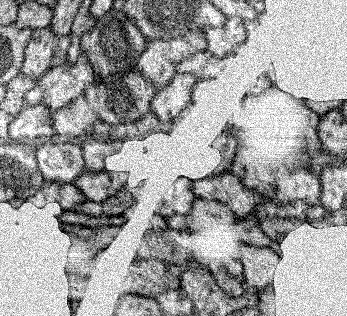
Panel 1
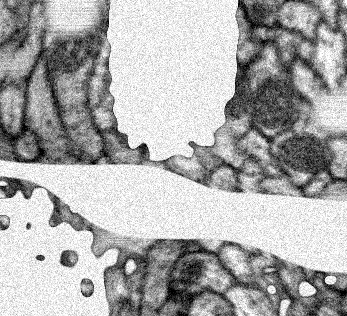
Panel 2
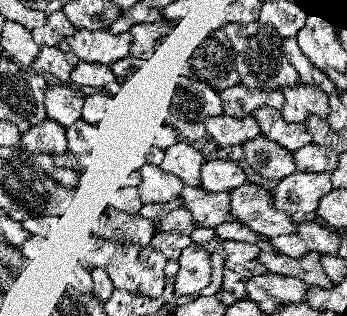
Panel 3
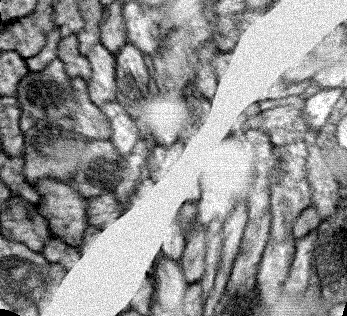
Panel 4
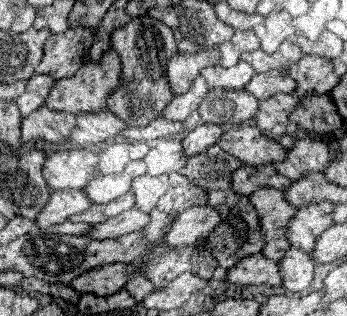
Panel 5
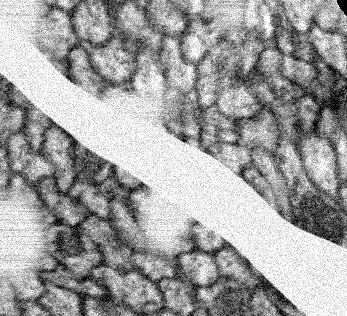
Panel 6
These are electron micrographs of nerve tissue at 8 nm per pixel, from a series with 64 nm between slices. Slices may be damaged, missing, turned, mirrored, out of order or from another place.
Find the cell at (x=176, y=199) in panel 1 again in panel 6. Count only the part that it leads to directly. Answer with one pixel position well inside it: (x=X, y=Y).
(x=231, y=157)

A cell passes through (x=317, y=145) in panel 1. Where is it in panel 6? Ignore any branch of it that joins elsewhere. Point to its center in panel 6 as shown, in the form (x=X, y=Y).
(x=111, y=62)

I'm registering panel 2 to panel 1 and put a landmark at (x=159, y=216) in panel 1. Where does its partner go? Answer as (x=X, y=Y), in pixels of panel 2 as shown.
(x=112, y=128)

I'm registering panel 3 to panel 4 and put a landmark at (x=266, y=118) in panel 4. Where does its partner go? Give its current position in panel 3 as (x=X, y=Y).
(x=198, y=259)

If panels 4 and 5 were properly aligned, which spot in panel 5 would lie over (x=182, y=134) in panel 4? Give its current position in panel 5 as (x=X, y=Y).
(x=194, y=163)

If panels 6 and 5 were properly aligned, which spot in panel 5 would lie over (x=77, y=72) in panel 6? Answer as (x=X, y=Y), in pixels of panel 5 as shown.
(x=274, y=79)

